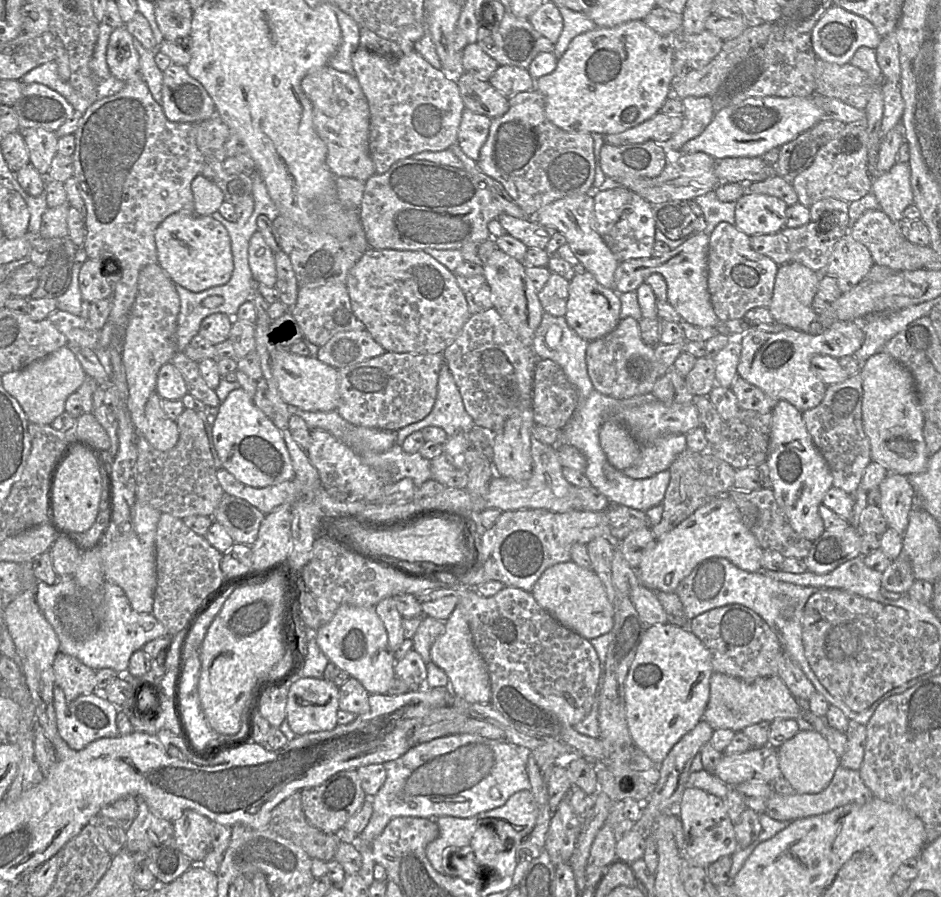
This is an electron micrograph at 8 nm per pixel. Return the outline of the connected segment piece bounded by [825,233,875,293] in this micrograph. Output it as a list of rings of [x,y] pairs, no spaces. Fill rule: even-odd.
[[[847,233],[836,242],[825,270],[826,275],[834,276],[837,279],[841,292],[845,293],[861,283],[874,264],[873,258],[867,248],[855,241]]]

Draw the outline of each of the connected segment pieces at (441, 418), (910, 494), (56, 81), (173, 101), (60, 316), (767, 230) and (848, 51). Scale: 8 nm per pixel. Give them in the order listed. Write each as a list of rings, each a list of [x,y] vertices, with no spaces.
[[[446,362],[443,363],[438,377],[437,396],[432,411],[419,422],[397,430],[396,444],[403,444],[412,433],[426,427],[442,428],[448,436],[457,432],[468,433],[475,423],[467,413],[460,391]]]
[[[889,474],[879,486],[880,509],[889,528],[903,535],[908,526],[909,514],[915,506],[915,490],[907,476]]]
[[[55,61],[47,62],[32,69],[19,80],[23,83],[40,83],[61,94],[75,111],[84,113],[92,104],[79,96],[68,81],[62,80],[57,72]]]
[[[171,64],[163,71],[160,105],[172,122],[194,124],[216,115],[206,89],[180,65]]]
[[[61,310],[54,311],[47,319],[66,336],[69,343],[97,349],[100,330],[93,328],[88,319]]]
[[[745,194],[736,201],[734,225],[749,237],[779,233],[786,227],[787,207],[773,196]]]
[[[833,4],[820,17],[812,29],[812,47],[818,59],[839,65],[850,63],[857,49],[862,46],[876,49],[882,37],[875,26],[863,16]]]

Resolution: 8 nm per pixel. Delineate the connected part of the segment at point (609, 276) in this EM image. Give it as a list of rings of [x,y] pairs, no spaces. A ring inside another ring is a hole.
[[[593,193],[569,196],[554,201],[541,208],[534,219],[538,223],[561,233],[586,271],[591,273],[602,286],[615,291],[614,273],[619,261],[594,227]]]

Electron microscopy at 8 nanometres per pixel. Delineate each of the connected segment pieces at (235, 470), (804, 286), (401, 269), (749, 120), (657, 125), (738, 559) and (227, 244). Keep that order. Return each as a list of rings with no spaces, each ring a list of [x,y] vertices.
[[[240,387],[231,391],[219,411],[212,428],[212,442],[220,467],[238,481],[254,488],[273,486],[295,478],[292,461],[281,431]]]
[[[789,262],[779,266],[776,274],[772,300],[768,310],[776,323],[807,334],[817,335],[823,333],[835,321],[831,318],[820,318],[813,309],[813,300],[818,291],[819,276],[806,266]]]
[[[369,248],[350,269],[346,287],[354,315],[386,352],[443,353],[471,316],[454,272],[426,251]]]
[[[813,96],[808,97],[752,97],[725,107],[715,115],[710,124],[697,137],[689,140],[679,153],[702,152],[714,159],[737,157],[762,157],[773,148],[795,139],[821,121],[821,110]]]
[[[658,113],[642,124],[618,134],[605,135],[605,143],[613,146],[654,141],[667,142],[682,126],[682,116]]]
[[[727,494],[698,508],[672,531],[650,544],[635,570],[644,587],[673,593],[679,583],[704,560],[722,557],[742,570],[758,572],[766,570],[760,564],[762,553],[763,549],[744,524],[735,501]]]
[[[178,212],[166,217],[155,231],[157,263],[174,284],[192,292],[202,292],[226,284],[234,264],[231,240],[226,228],[211,215]]]

